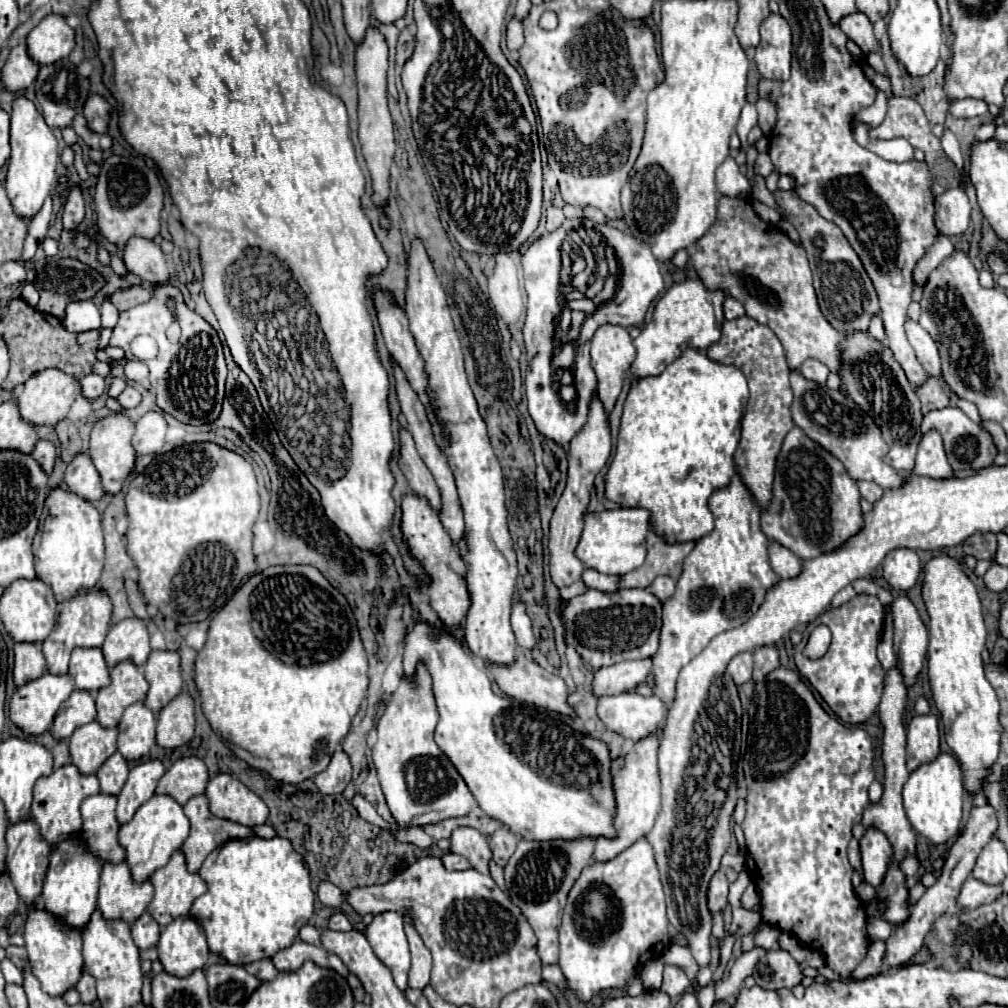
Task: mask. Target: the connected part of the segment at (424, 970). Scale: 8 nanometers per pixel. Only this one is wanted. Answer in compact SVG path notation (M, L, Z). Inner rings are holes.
M405 916L405 934L411 950L411 970L409 970L409 986L411 988L425 988L429 984L431 972L431 952L423 944L421 936L417 934L413 922Z

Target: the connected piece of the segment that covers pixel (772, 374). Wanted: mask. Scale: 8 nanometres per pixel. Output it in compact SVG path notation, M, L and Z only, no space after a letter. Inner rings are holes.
M741 316L735 320L723 322L719 342L709 346L705 354L717 362L727 362L737 366L749 382L749 404L741 422L741 440L733 460L737 464L737 472L743 478L745 486L757 500L761 512L765 512L773 496L771 488L773 488L775 460L781 450L785 434L793 428L793 420L789 412L789 406L793 400L793 392L789 386L791 370L785 362L783 346L769 326L759 324L749 316Z

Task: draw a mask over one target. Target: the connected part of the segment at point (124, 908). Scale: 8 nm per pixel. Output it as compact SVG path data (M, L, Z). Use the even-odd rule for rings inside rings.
M125 862L103 864L97 900L97 908L101 910L103 918L133 924L147 910L151 900L153 900L151 882L135 884Z

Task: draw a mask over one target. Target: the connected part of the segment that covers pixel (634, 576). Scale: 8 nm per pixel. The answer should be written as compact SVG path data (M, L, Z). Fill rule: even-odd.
M649 532L649 538L645 540L647 540L645 562L637 570L621 576L621 588L647 588L661 574L677 580L683 570L685 556L695 546L695 542L667 544L655 532Z

